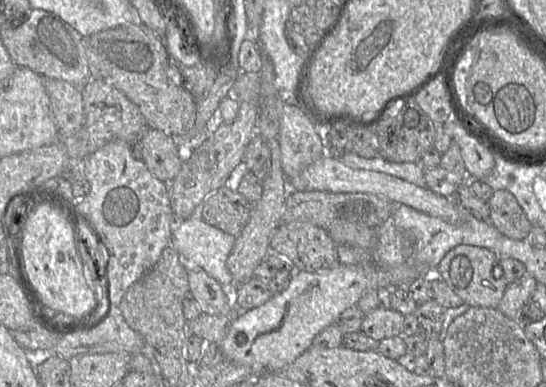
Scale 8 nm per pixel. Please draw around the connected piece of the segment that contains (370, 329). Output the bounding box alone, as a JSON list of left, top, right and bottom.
[361,308,404,341]

